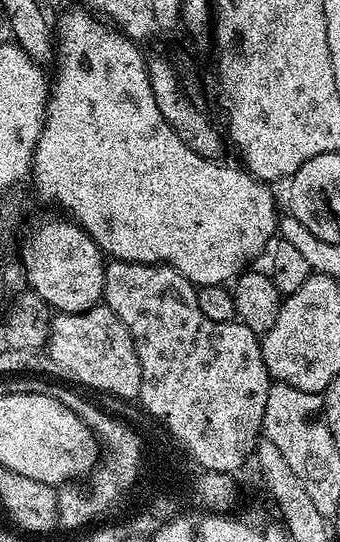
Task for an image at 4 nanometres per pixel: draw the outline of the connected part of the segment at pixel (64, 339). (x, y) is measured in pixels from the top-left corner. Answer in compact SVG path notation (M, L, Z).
M98 306L86 312L54 315L49 325L48 352L71 379L121 400L137 400L141 381L139 358L127 326L109 308Z

